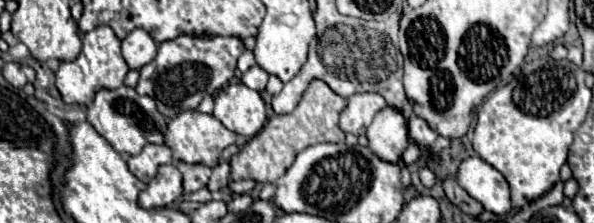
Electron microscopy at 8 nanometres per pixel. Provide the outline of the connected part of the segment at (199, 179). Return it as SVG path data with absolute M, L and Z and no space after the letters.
M176 159L174 165L182 171L182 175L184 175L184 191L188 191L188 193L202 189L208 183L210 173L212 173L212 169L202 165L202 163L182 163L180 159Z

